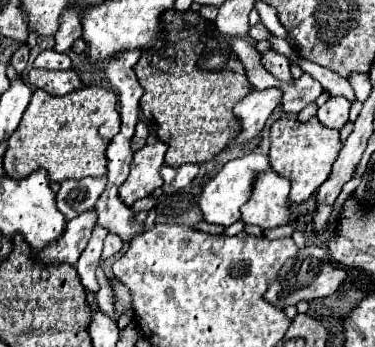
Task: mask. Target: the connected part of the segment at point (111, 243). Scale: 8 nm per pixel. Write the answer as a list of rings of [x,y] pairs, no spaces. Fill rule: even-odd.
[[[109,233],[109,235],[105,237],[105,247],[103,247],[103,255],[101,255],[101,259],[107,259],[107,257],[115,255],[119,249],[121,249],[121,239],[119,239],[119,235]]]

